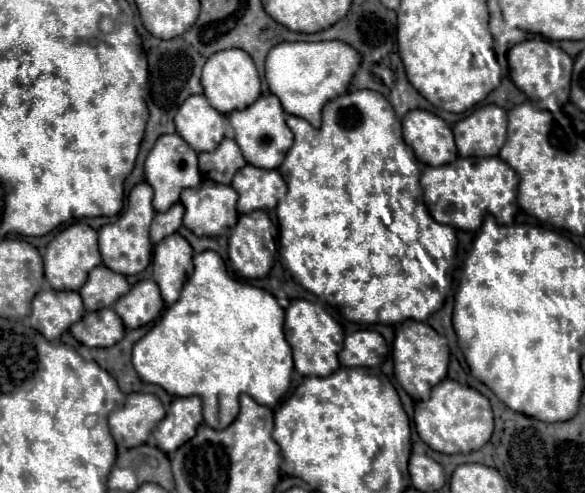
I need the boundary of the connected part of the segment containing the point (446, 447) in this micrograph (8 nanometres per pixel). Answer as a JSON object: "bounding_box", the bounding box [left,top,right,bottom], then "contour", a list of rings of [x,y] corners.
{"bounding_box":[414,380,494,454],"contour":[[[442,380],[432,388],[432,396],[426,402],[418,402],[414,410],[414,426],[418,436],[436,452],[442,454],[458,454],[472,452],[482,448],[494,430],[492,408],[486,396],[478,390],[458,384],[456,380]]]}

